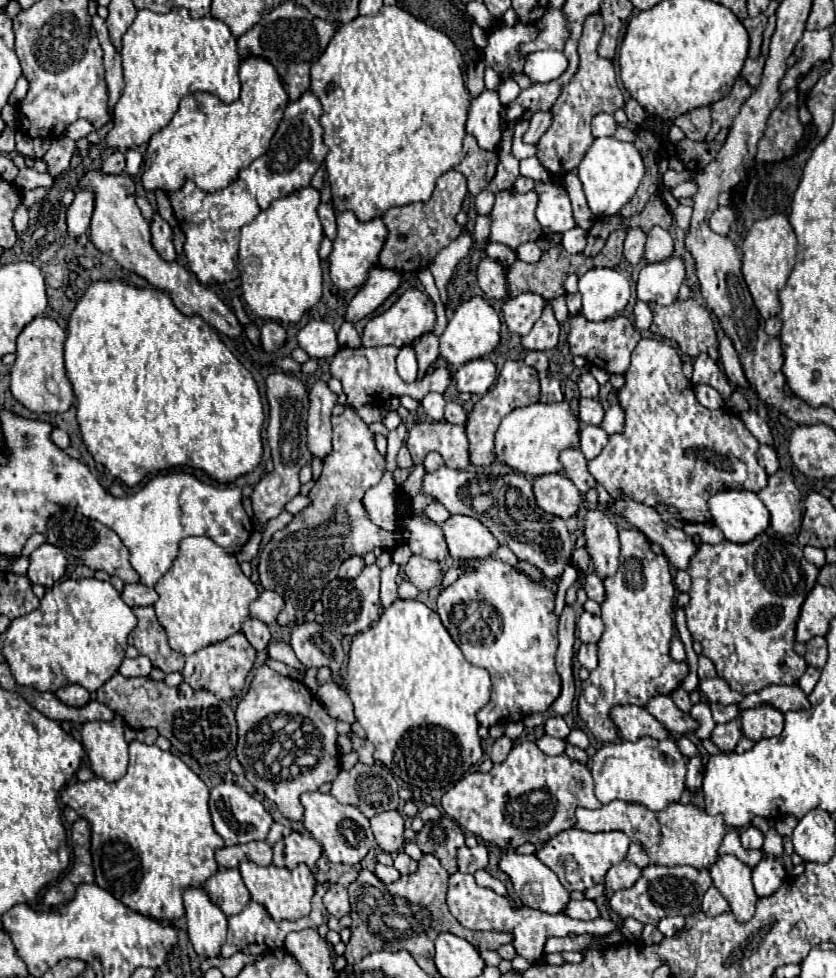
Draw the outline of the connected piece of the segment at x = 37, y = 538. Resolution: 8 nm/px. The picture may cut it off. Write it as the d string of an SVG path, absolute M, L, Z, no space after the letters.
M33 534L33 536L27 540L25 548L21 550L21 554L19 554L17 558L29 558L29 554L31 554L35 548L39 548L41 544L45 544L45 536L43 536L43 534Z

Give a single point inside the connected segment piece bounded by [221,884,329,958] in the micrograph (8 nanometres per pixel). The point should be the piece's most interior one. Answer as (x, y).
(253, 931)

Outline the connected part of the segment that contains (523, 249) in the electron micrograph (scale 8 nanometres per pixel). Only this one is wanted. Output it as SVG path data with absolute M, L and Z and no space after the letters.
M525 242L525 244L521 244L521 246L515 250L515 254L517 254L519 260L529 262L529 264L531 264L531 262L539 262L541 256L543 256L541 248L539 248L535 242Z

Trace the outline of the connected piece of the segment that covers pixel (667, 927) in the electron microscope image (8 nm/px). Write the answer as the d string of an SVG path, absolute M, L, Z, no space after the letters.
M667 916L667 918L663 918L663 920L657 924L659 932L661 932L663 936L667 936L667 938L675 936L683 926L685 926L685 916Z

